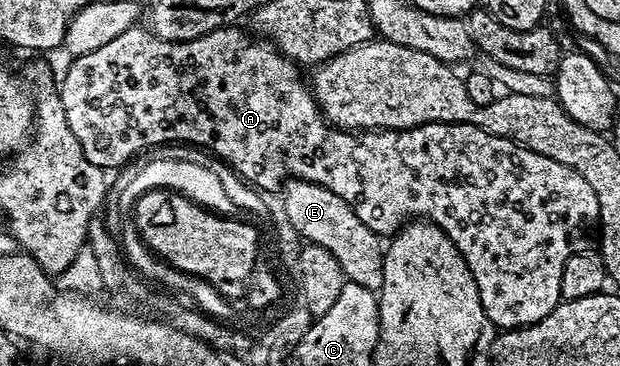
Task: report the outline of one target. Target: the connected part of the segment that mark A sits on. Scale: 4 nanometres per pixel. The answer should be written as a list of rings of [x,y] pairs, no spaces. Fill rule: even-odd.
[[[144,27],[131,28],[121,35],[111,40],[111,43],[106,43],[103,47],[99,47],[97,51],[91,51],[90,54],[85,54],[82,57],[74,57],[69,61],[69,70],[65,73],[65,78],[62,79],[61,85],[59,81],[59,92],[61,95],[61,102],[63,103],[63,115],[67,115],[67,123],[71,127],[71,135],[75,135],[75,139],[79,139],[79,143],[83,147],[83,155],[87,155],[87,159],[91,159],[91,163],[95,163],[101,169],[106,171],[112,171],[120,167],[124,161],[132,162],[136,158],[137,153],[142,149],[147,148],[149,145],[155,144],[167,144],[172,143],[188,143],[192,146],[208,147],[221,161],[226,163],[233,169],[234,172],[249,185],[256,187],[258,190],[263,189],[277,189],[280,190],[284,186],[285,182],[292,179],[295,181],[310,181],[315,183],[319,187],[327,187],[327,191],[331,191],[335,195],[339,195],[339,199],[343,199],[343,203],[347,203],[351,207],[351,211],[355,211],[355,215],[359,215],[359,219],[363,219],[363,223],[367,223],[367,227],[371,227],[371,231],[376,233],[378,237],[382,239],[392,238],[393,234],[398,233],[401,226],[406,224],[410,219],[424,219],[430,221],[433,225],[445,232],[445,234],[452,239],[455,243],[455,247],[459,251],[459,255],[463,255],[463,259],[467,263],[467,267],[471,271],[471,275],[475,279],[475,283],[479,287],[479,299],[483,303],[483,311],[487,315],[487,319],[491,319],[491,323],[498,330],[504,331],[506,329],[522,329],[528,325],[534,325],[543,320],[547,315],[551,315],[551,311],[556,305],[561,304],[561,288],[559,287],[559,279],[563,279],[563,263],[567,263],[567,259],[571,259],[573,253],[578,253],[584,249],[590,248],[591,241],[589,241],[589,232],[596,230],[599,225],[599,199],[595,199],[595,191],[591,191],[591,183],[587,183],[587,179],[583,179],[583,175],[579,175],[579,171],[575,171],[571,167],[567,167],[563,163],[555,163],[555,159],[551,159],[547,155],[542,153],[536,153],[531,151],[527,147],[517,145],[511,139],[503,139],[499,135],[491,135],[487,131],[483,131],[479,127],[474,125],[448,125],[447,123],[431,123],[430,125],[420,125],[414,129],[374,129],[372,131],[350,131],[348,129],[338,129],[337,126],[329,124],[325,119],[325,114],[317,105],[316,99],[314,99],[310,86],[301,82],[301,77],[298,66],[289,58],[284,57],[282,53],[273,46],[272,41],[258,37],[252,32],[237,29],[241,27],[226,27],[223,29],[216,29],[211,31],[207,35],[203,35],[199,39],[191,39],[190,41],[161,41],[157,36],[153,34],[152,28]]]

